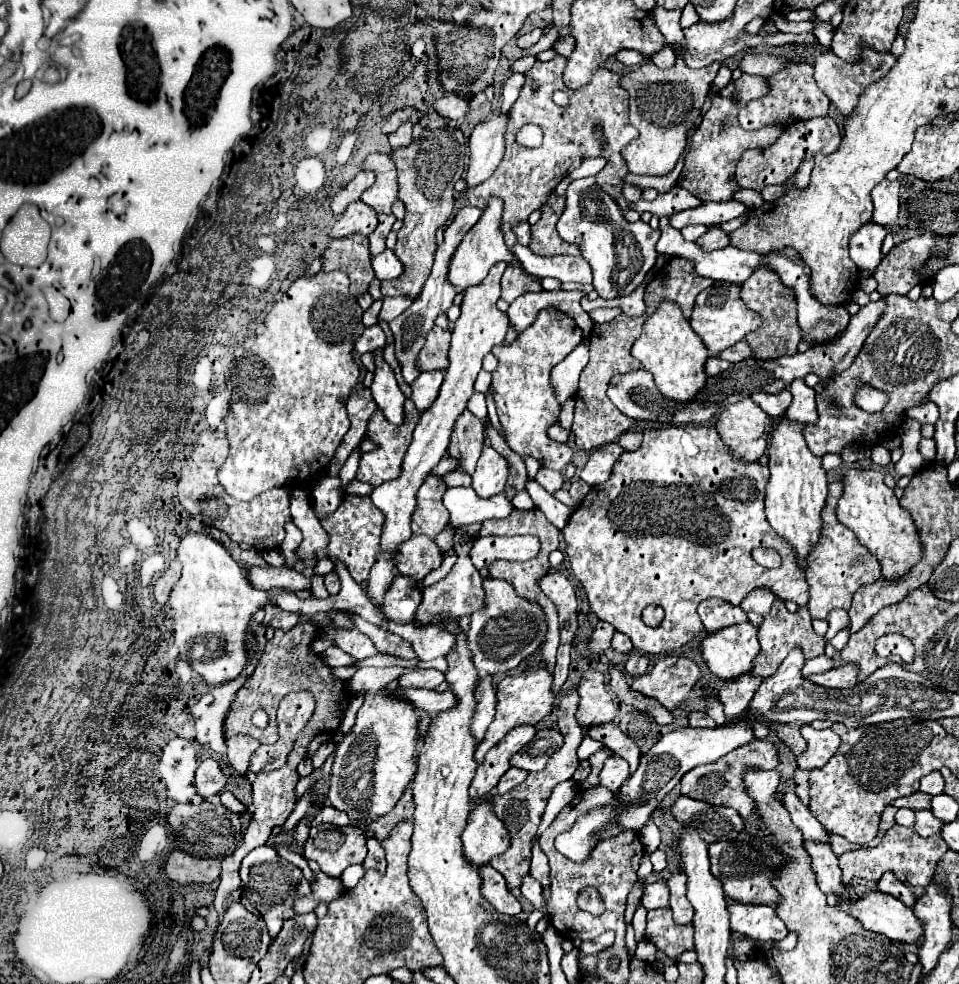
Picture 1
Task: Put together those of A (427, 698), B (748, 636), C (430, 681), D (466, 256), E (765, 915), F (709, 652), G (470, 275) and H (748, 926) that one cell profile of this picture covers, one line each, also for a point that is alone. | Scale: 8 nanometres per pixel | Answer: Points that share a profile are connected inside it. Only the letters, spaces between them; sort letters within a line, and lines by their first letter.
A
B F
C
D G
E H

